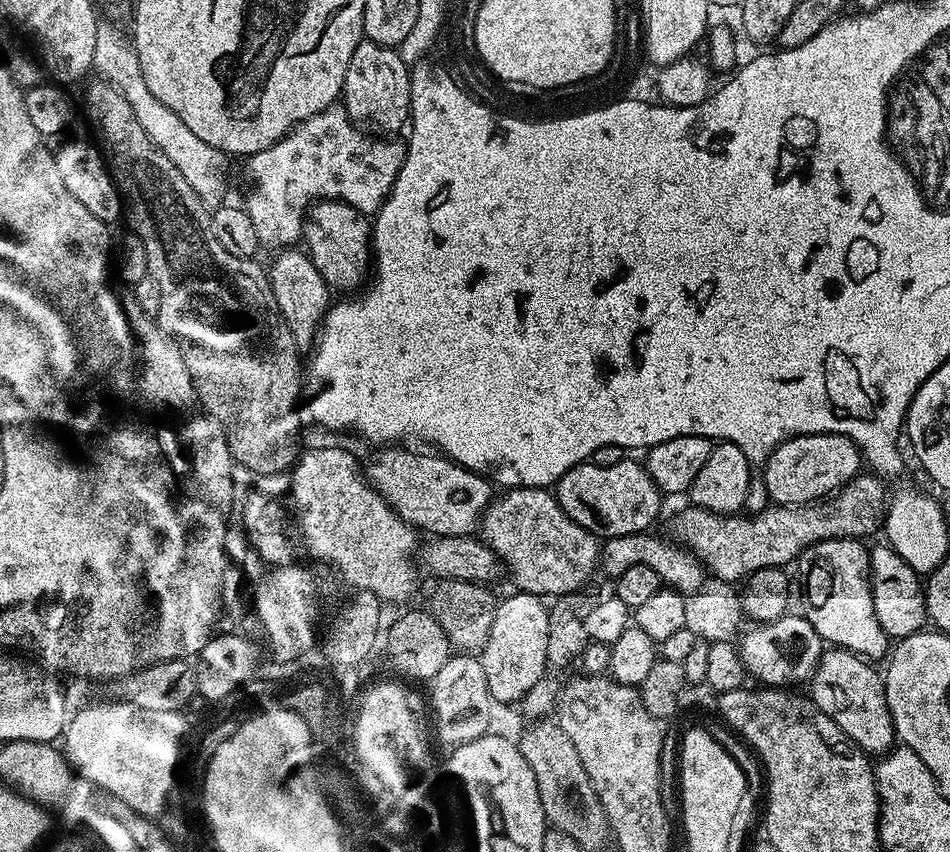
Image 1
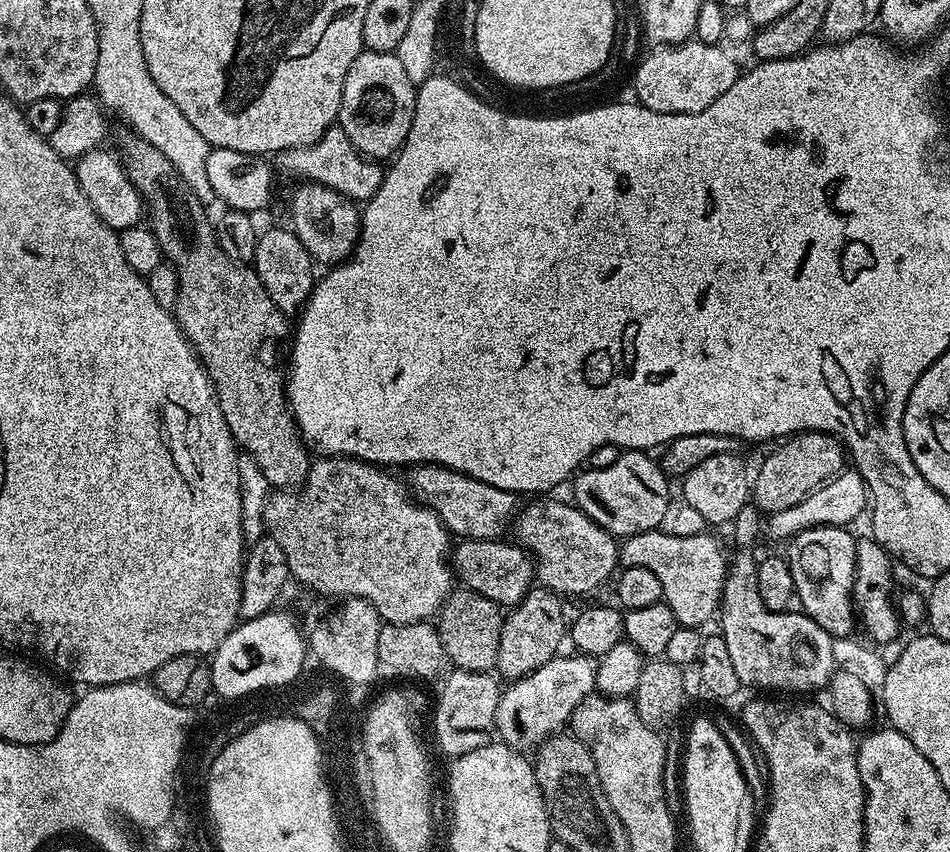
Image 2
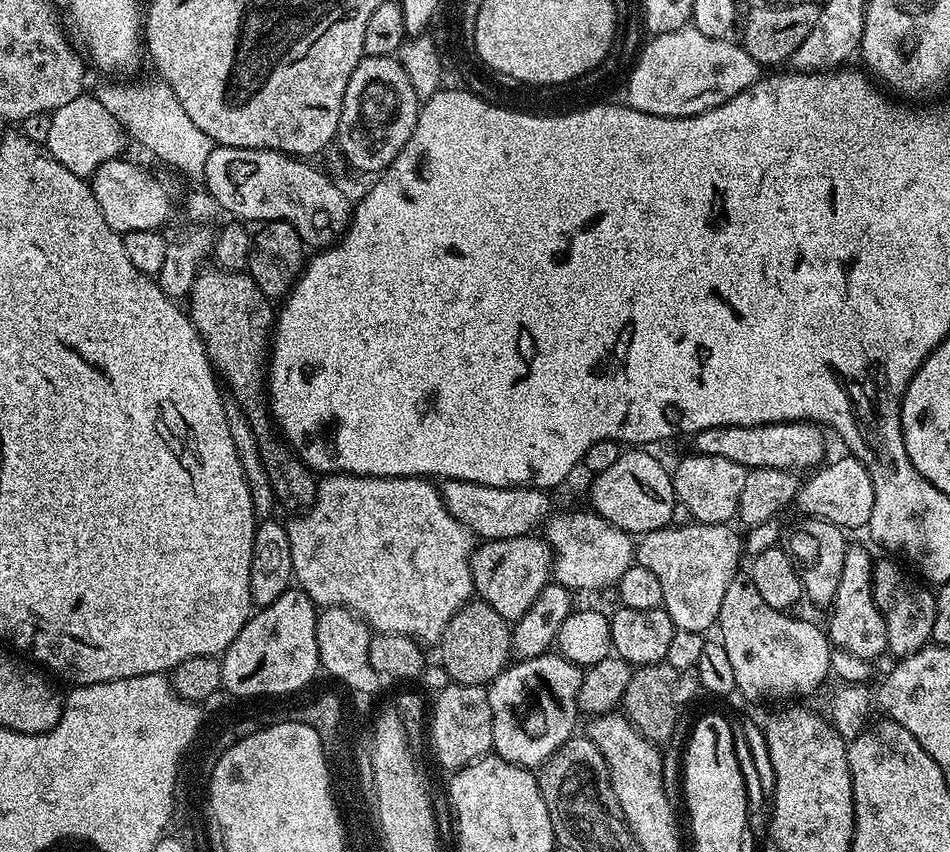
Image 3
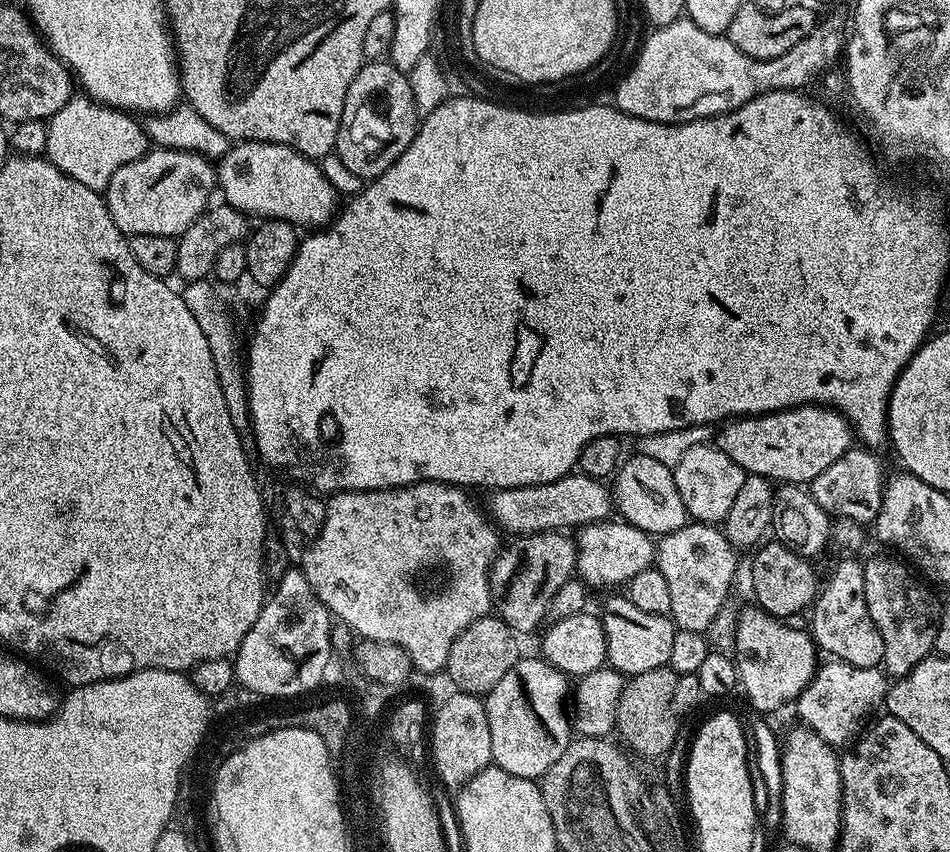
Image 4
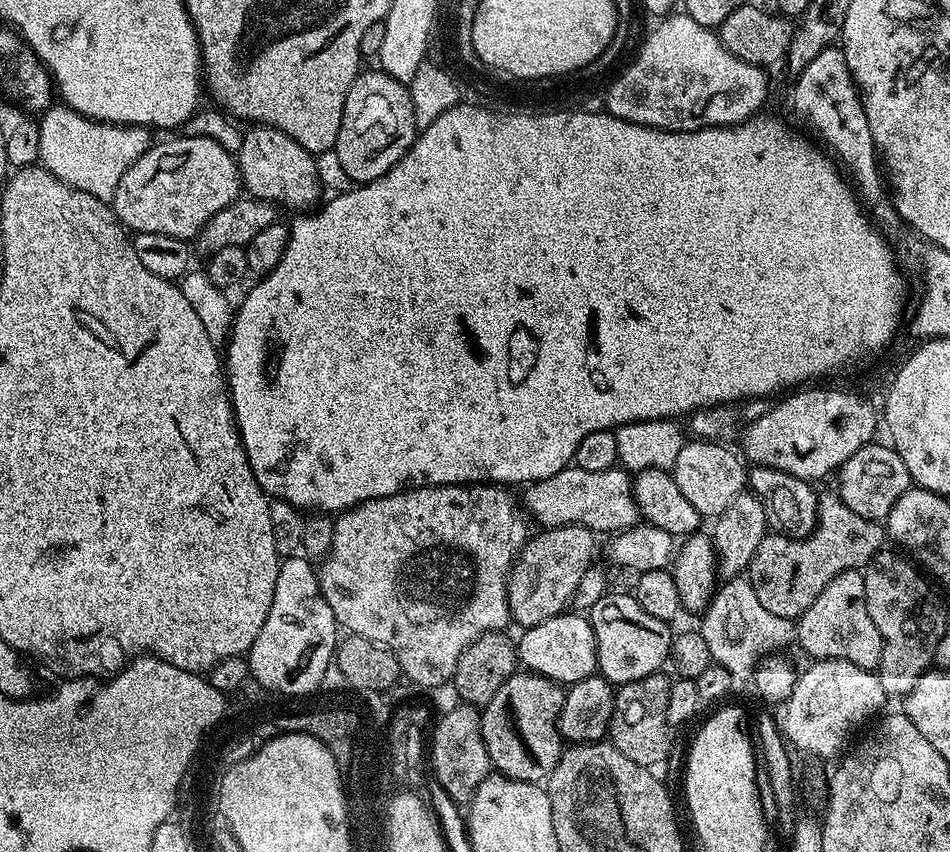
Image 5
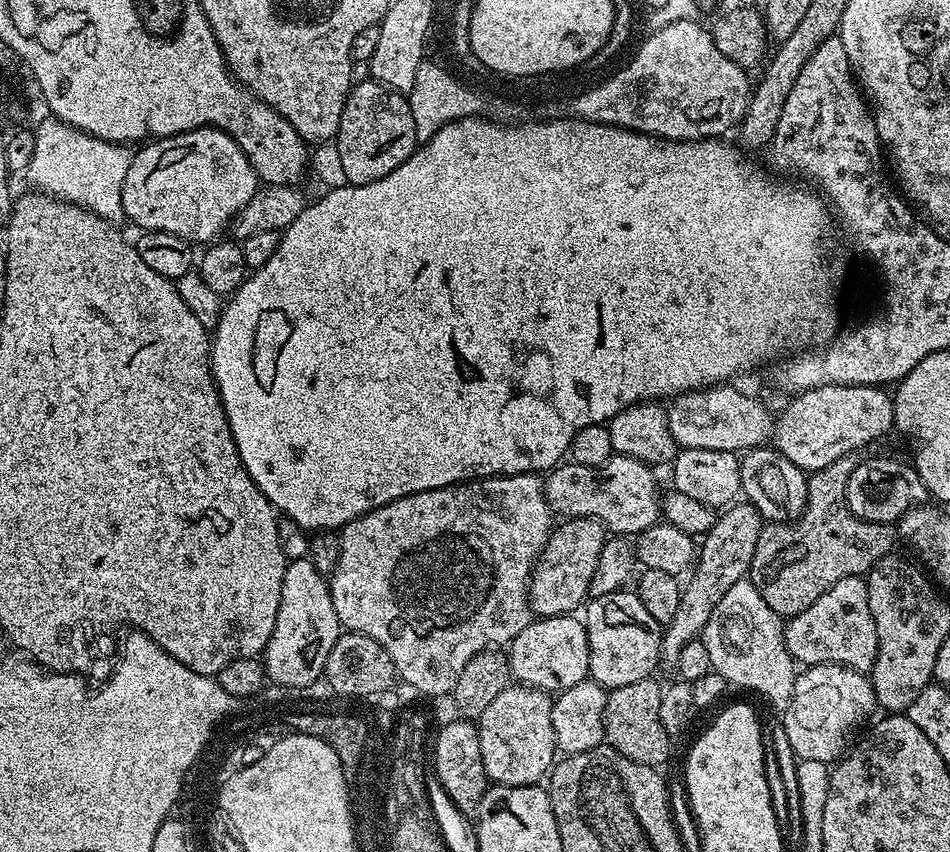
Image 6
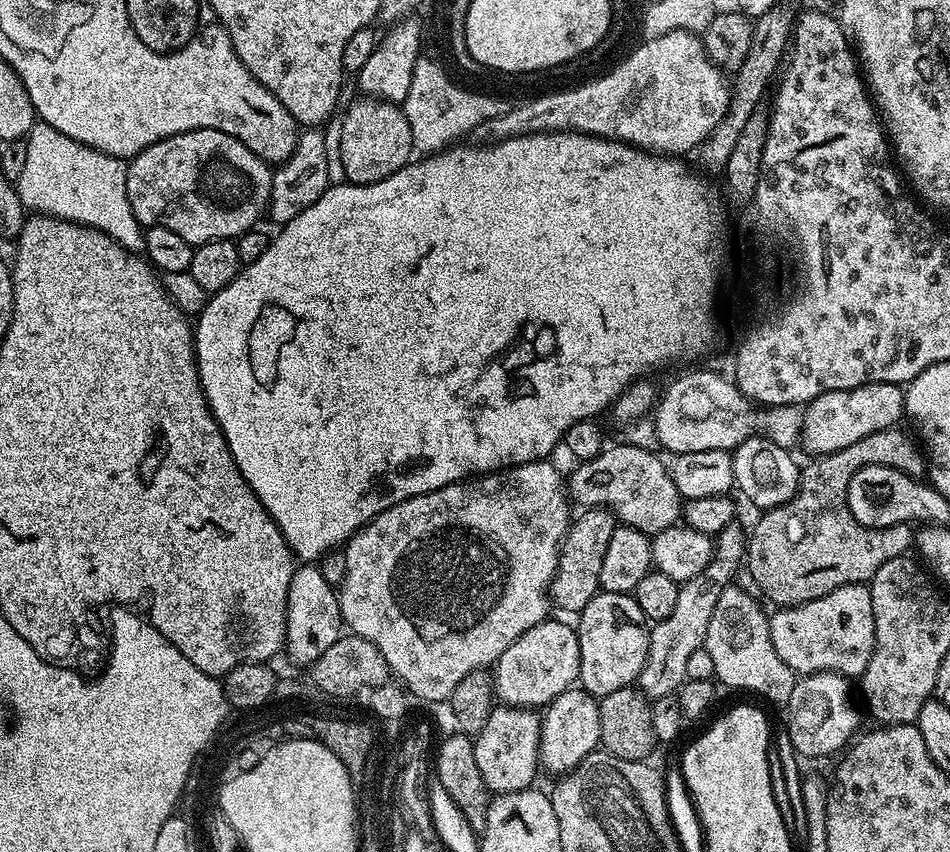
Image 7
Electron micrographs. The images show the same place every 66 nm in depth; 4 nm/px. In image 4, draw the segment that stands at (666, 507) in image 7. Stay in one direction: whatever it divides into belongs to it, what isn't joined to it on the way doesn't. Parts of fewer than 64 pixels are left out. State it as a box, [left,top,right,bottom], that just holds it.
[486,474,613,537]

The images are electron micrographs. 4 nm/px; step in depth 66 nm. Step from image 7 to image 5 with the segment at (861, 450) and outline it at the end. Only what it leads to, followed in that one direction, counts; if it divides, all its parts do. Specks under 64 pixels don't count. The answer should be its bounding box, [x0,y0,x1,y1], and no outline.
[746,491,885,620]

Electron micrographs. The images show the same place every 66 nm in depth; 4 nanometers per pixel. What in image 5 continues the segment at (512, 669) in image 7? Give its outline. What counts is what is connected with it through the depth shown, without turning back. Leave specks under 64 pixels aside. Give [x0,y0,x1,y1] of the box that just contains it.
[518,610,597,686]

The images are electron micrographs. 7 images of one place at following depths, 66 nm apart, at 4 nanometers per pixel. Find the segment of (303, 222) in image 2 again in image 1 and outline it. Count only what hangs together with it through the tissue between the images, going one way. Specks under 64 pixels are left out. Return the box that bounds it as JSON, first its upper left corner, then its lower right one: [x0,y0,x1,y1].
[302,200,372,289]

